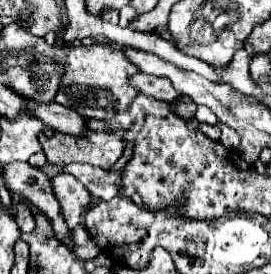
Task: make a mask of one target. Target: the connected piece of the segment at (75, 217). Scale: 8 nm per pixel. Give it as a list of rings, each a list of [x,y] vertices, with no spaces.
[[[65,173],[53,177],[53,191],[61,203],[63,217],[69,229],[77,227],[83,221],[83,215],[89,211],[93,197],[73,175],[65,175]]]

